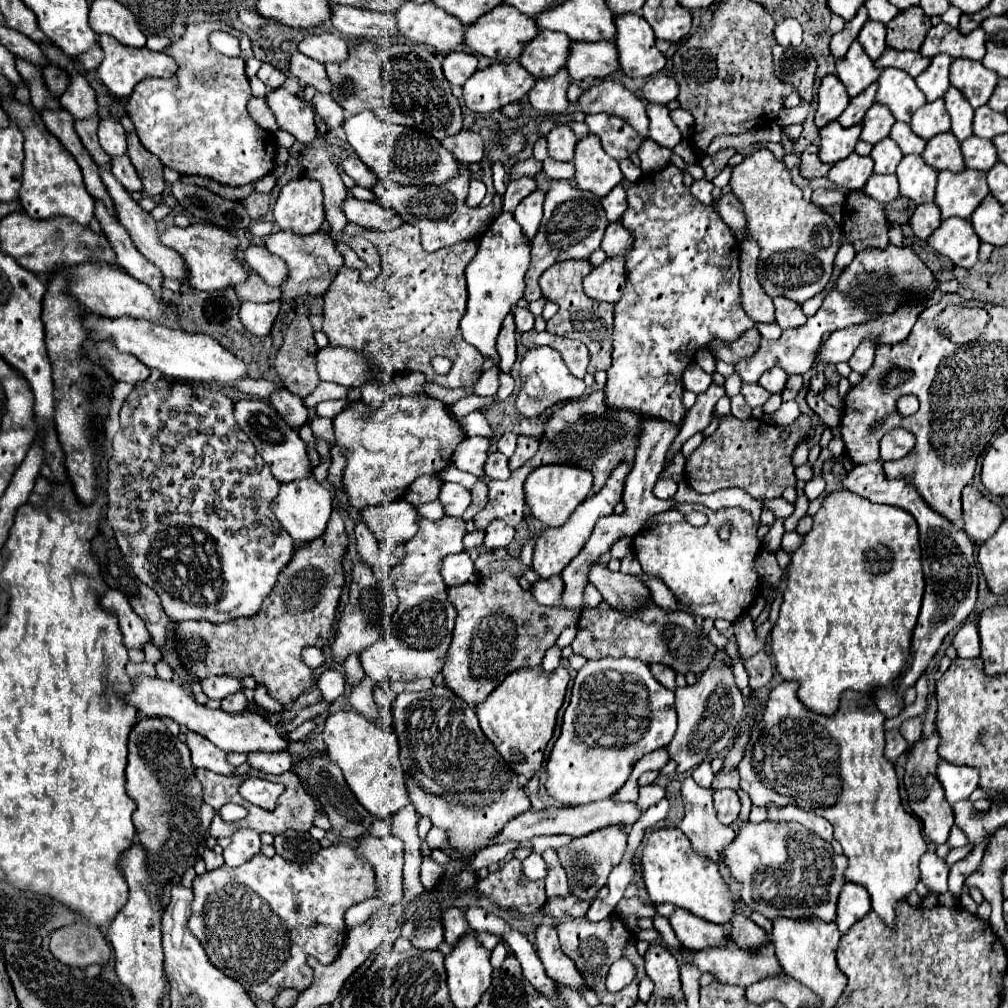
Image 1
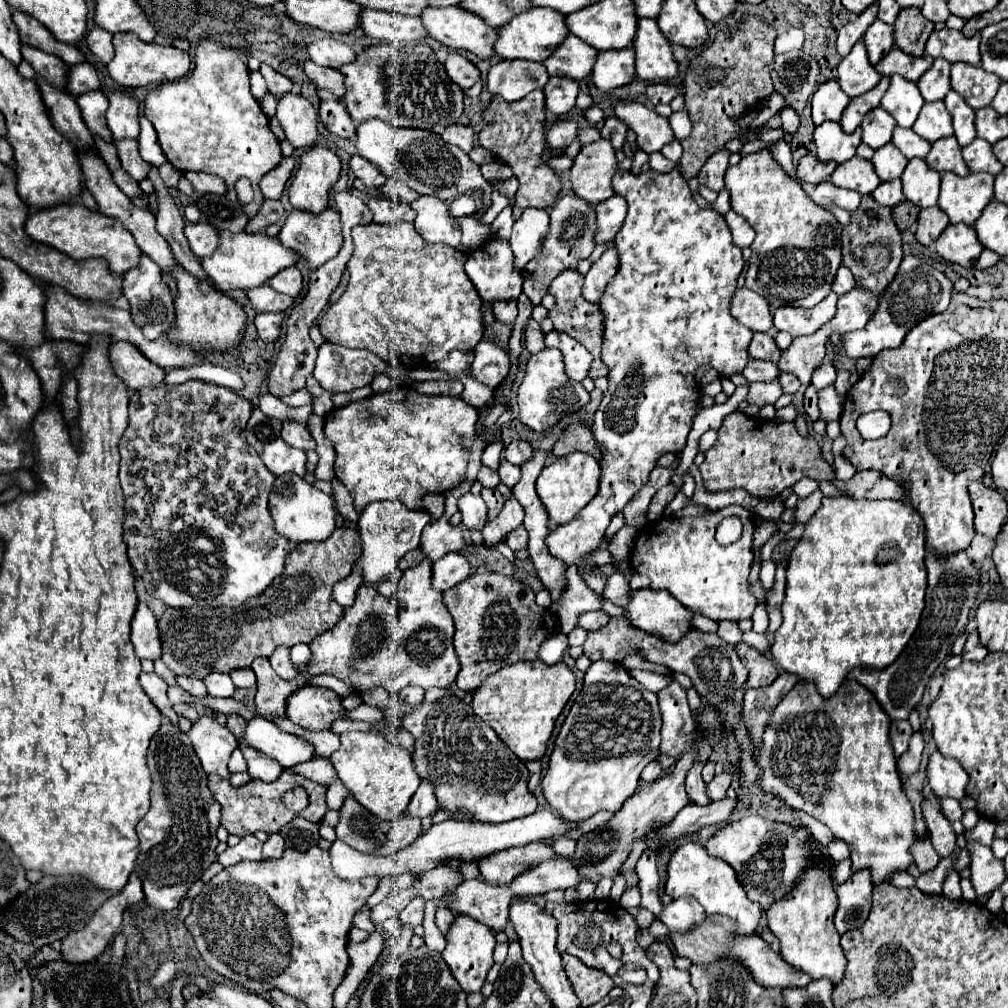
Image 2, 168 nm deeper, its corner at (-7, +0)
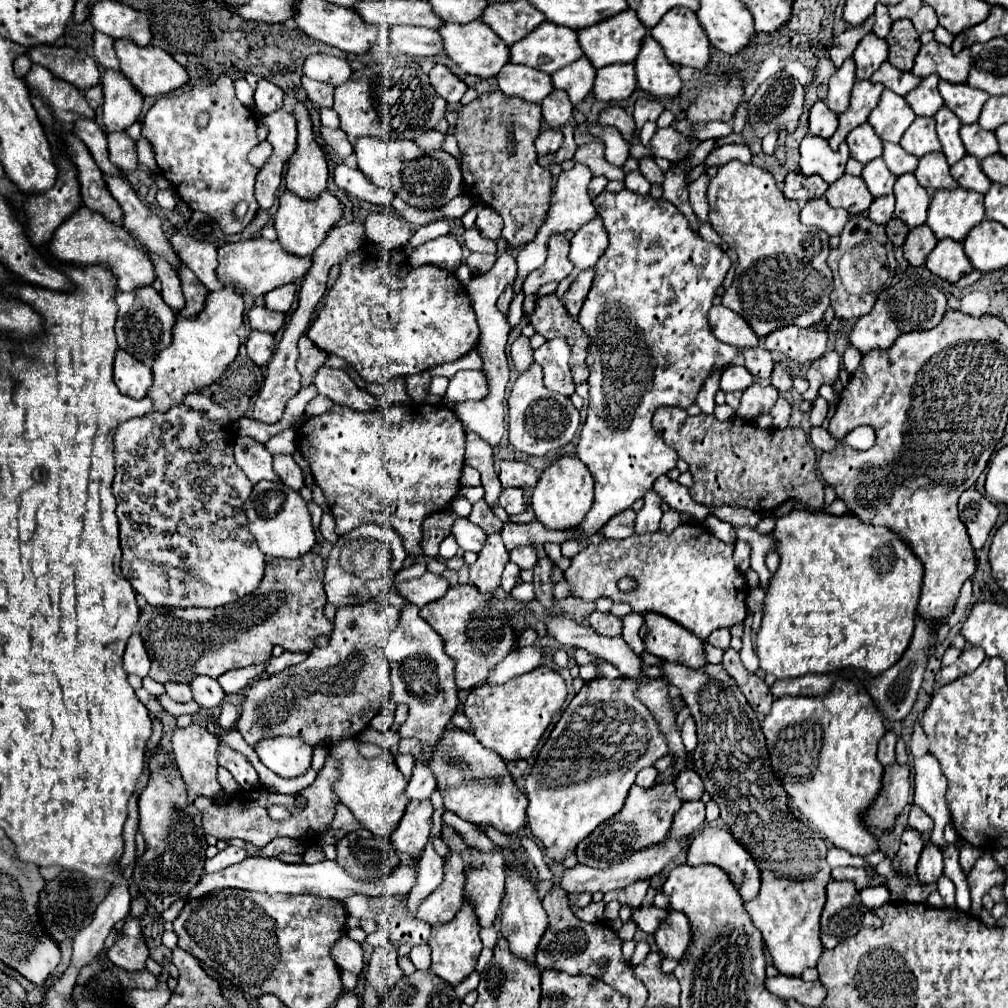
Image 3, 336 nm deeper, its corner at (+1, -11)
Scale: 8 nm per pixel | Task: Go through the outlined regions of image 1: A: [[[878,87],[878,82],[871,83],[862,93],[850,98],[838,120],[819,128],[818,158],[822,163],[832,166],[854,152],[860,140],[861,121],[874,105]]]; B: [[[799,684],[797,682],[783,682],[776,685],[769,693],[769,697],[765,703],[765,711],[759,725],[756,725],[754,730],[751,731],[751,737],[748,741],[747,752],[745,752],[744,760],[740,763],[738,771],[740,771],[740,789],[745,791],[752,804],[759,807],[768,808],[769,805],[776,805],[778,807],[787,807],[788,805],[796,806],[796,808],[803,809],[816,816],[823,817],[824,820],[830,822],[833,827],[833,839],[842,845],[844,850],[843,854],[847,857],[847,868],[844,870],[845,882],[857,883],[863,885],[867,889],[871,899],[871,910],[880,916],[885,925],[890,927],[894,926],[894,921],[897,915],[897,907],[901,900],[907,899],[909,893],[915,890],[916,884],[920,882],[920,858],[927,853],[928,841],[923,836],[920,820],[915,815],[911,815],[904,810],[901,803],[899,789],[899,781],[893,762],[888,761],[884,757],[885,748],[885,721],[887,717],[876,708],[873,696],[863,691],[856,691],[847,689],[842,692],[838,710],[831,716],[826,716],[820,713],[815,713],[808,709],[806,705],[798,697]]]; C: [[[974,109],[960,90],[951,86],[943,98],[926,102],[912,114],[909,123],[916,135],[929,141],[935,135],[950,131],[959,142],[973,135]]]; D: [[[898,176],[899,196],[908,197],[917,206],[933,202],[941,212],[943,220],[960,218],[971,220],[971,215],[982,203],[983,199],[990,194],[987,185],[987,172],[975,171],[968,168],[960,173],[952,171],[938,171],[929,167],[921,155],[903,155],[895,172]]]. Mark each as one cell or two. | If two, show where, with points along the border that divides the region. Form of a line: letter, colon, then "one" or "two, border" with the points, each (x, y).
A: two, border (837, 122), (845, 127), (860, 124)
B: one
C: two, border (943, 98), (944, 107), (950, 119), (950, 130)
D: two, border (938, 172), (935, 187), (933, 201)

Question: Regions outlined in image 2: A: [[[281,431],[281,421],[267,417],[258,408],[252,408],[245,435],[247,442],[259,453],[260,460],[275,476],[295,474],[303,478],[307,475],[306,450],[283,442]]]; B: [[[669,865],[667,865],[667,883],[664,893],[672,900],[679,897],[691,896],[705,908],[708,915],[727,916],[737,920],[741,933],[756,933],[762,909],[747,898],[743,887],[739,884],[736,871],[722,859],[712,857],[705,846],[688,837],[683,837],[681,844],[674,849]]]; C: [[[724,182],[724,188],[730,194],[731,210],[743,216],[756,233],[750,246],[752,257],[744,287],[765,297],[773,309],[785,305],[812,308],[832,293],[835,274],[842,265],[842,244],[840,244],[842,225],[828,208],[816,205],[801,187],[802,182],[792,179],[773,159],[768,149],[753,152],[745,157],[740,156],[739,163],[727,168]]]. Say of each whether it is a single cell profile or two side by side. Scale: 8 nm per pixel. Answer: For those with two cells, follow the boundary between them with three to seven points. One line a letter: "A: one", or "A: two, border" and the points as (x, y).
A: one
B: one
C: one

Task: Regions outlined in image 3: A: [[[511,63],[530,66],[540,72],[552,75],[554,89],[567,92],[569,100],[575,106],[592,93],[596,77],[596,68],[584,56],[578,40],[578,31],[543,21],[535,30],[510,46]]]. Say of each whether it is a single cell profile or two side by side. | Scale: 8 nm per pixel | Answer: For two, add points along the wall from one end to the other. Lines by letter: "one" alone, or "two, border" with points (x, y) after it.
A: two, border (583, 56), (560, 67), (552, 75)

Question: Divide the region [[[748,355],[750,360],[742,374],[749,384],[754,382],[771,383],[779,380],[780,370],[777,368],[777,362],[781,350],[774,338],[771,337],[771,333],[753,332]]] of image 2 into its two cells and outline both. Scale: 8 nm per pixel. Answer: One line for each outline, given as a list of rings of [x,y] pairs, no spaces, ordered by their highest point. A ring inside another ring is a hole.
[[[753,332],[752,341],[749,344],[748,355],[750,359],[769,361],[777,364],[781,350],[771,337],[771,333]]]
[[[750,359],[742,374],[749,384],[754,382],[771,383],[779,380],[780,370],[775,363]]]

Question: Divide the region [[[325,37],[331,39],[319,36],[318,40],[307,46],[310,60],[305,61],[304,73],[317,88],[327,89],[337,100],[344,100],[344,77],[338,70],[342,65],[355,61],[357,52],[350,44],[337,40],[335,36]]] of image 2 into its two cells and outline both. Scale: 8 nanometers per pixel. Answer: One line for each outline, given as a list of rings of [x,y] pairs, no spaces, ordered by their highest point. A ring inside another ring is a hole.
[[[319,36],[318,40],[307,46],[306,52],[310,61],[336,70],[346,63],[355,61],[357,52],[354,47],[344,41],[337,40],[335,36],[325,37],[331,39],[323,39],[323,36]]]
[[[310,60],[305,61],[303,69],[305,76],[317,88],[327,89],[327,91],[335,95],[337,100],[344,100],[344,94],[346,92],[344,77],[340,75],[338,70],[317,65]]]

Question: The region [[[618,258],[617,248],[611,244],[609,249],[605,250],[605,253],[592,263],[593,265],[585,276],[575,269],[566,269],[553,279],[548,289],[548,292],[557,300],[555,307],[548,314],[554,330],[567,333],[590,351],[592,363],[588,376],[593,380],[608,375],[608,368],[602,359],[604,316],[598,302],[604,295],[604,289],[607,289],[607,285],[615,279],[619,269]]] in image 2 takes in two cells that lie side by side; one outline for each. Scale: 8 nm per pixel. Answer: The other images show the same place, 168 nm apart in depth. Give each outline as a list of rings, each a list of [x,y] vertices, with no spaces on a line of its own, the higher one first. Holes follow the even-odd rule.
[[[611,244],[605,253],[596,259],[591,268],[584,276],[582,297],[585,300],[598,304],[604,295],[604,289],[614,281],[619,269],[619,254],[614,244]]]
[[[566,269],[566,271],[559,273],[548,289],[548,292],[557,300],[555,307],[549,311],[548,317],[551,319],[555,331],[567,333],[590,351],[592,363],[588,376],[594,380],[608,375],[608,368],[602,359],[604,316],[599,304],[591,303],[582,297],[583,285],[584,275],[579,271]]]

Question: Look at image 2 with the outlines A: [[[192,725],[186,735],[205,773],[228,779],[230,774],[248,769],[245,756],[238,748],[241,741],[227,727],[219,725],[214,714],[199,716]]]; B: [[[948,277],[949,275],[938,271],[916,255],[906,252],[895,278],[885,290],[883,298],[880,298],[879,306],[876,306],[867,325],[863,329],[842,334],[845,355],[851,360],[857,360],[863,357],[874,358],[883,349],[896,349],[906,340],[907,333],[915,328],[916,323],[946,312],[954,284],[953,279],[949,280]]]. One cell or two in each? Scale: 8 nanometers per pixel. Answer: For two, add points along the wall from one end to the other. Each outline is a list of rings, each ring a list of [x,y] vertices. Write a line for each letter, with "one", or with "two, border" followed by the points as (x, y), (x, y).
A: two, border (238, 748), (232, 751), (227, 761), (227, 770), (230, 773)
B: one

